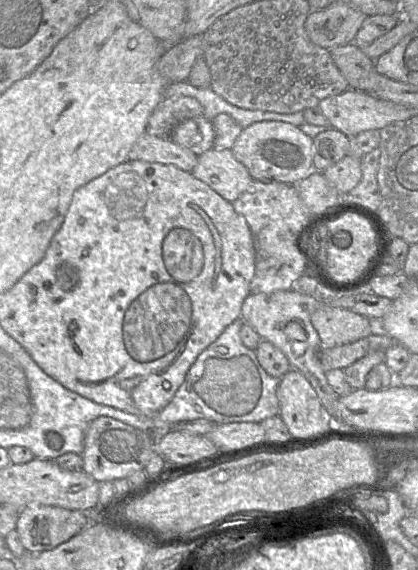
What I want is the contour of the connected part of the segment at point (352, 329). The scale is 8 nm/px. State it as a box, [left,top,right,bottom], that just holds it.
[312,305,373,348]

